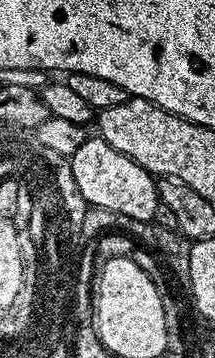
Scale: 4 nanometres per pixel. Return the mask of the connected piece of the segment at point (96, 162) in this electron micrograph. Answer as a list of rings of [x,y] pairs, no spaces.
[[[88,138],[69,156],[72,176],[78,187],[78,193],[89,207],[112,210],[116,214],[128,214],[128,218],[153,221],[160,203],[155,177],[144,166],[132,162],[120,150],[112,150],[108,142],[100,138]]]

